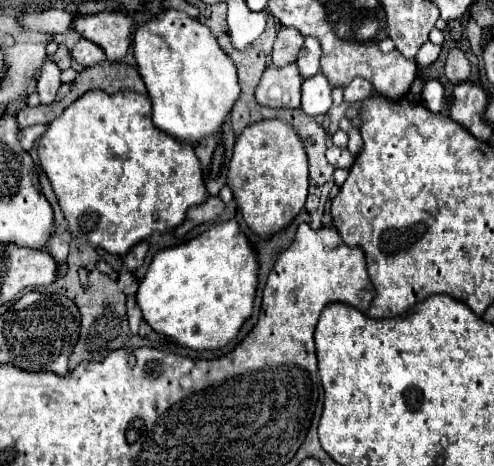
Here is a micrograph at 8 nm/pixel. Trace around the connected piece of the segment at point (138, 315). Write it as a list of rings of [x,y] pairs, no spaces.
[[[130,296],[128,302],[126,302],[126,316],[128,316],[130,332],[132,332],[132,334],[138,334],[138,326],[140,326],[140,322],[142,322],[142,312],[140,312],[140,308],[136,306],[134,296]]]

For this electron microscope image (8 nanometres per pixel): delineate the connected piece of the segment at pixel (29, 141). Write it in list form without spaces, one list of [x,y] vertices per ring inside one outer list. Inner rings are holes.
[[[36,125],[21,130],[18,135],[18,140],[22,148],[30,151],[34,146],[34,142],[44,134],[47,128],[48,125]]]

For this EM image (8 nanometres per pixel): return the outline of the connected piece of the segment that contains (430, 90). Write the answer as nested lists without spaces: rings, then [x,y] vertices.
[[[428,80],[422,90],[422,98],[432,112],[446,112],[450,106],[450,94],[440,80]]]

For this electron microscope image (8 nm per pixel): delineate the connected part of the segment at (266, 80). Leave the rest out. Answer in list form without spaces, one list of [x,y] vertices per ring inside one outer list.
[[[296,64],[284,68],[268,66],[256,88],[256,102],[268,108],[298,108],[300,106],[300,84]]]

